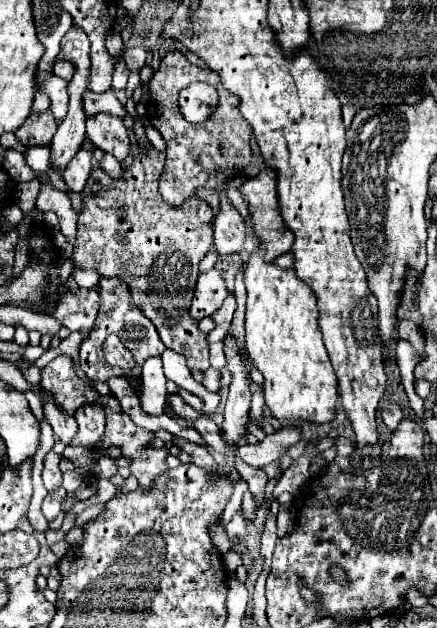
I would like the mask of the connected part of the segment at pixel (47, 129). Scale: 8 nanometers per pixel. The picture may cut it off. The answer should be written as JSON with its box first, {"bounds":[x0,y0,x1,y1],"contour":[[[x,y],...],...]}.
{"bounds":[16,110,56,146],"contour":[[[50,110],[34,112],[26,118],[26,122],[16,130],[16,136],[22,144],[36,146],[36,144],[50,144],[52,134],[56,132],[56,120]]]}

